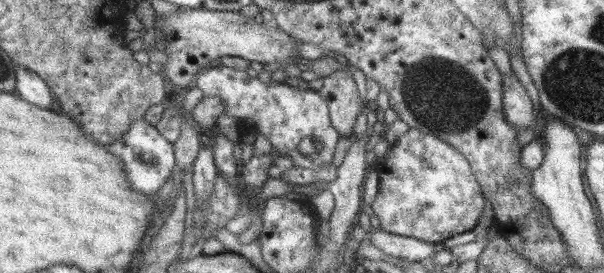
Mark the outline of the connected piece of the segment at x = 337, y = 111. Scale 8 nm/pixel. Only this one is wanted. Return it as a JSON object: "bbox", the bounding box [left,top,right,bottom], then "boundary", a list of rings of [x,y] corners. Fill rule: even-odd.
{"bbox":[317,71,364,137],"boundary":[[[334,71],[324,77],[317,93],[326,101],[329,121],[338,137],[350,136],[354,120],[364,105],[356,91],[352,72]]]}

